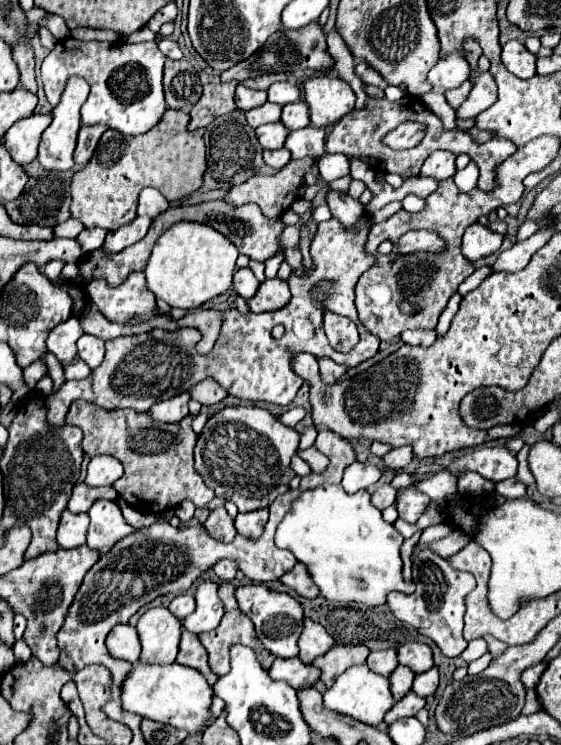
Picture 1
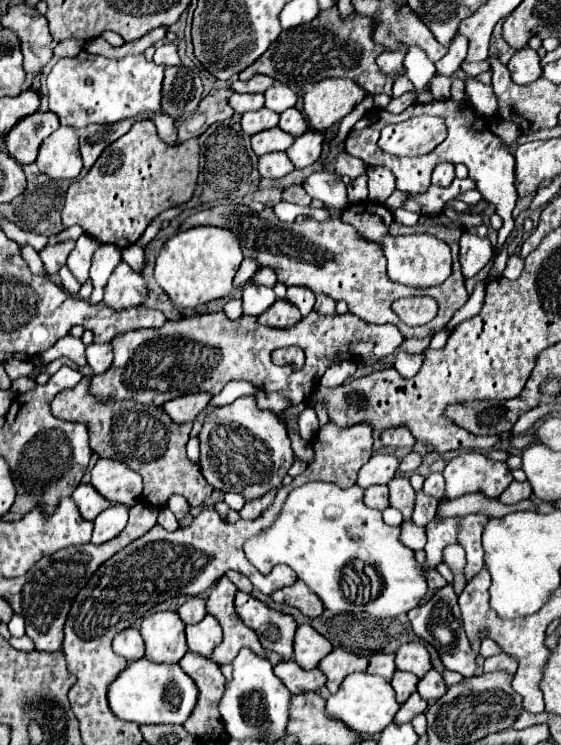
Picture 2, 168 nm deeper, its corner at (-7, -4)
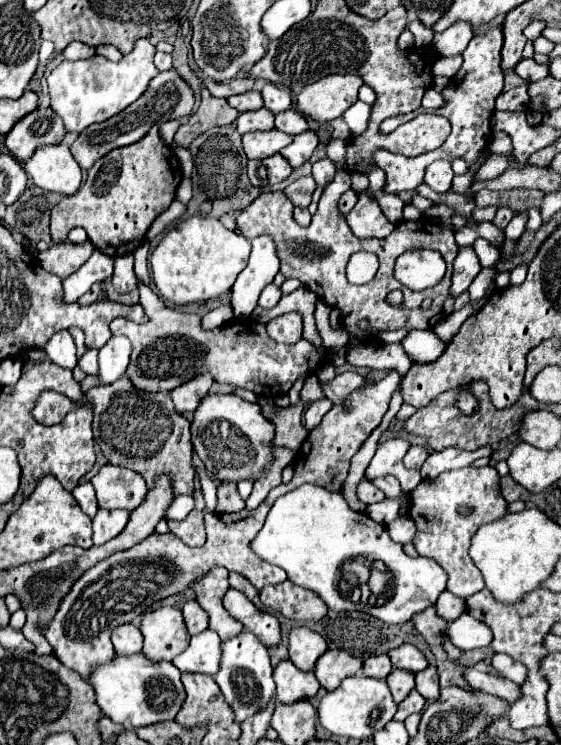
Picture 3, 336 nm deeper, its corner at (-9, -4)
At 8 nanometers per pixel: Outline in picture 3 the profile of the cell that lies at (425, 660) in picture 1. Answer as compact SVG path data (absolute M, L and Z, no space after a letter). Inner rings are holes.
M405 643L397 649L391 649L389 659L391 659L395 669L407 669L407 671L413 671L413 673L427 667L425 655L415 645L409 645L409 643Z

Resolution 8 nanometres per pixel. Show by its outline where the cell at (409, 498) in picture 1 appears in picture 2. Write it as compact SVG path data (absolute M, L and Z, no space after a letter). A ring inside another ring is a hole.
M397 477L389 481L389 501L391 507L399 509L403 513L403 519L411 519L415 509L415 489L411 487L407 477Z

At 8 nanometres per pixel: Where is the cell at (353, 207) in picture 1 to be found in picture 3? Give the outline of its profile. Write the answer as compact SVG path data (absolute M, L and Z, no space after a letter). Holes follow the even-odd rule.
M329 157L313 163L313 179L317 185L329 185L329 181L333 181L337 167L333 165L333 161Z

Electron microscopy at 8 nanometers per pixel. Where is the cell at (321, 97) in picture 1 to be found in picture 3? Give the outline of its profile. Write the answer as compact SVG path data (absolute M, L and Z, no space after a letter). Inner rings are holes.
M327 75L303 87L297 95L297 109L319 123L333 121L357 101L361 85L363 79L359 75Z

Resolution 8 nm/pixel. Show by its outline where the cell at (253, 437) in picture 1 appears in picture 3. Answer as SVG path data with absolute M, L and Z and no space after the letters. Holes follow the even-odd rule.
M235 393L205 395L201 405L195 409L195 419L191 421L193 449L215 481L239 483L249 477L261 477L261 469L273 451L271 439L273 425L269 425L269 421L261 415L261 407L241 399Z

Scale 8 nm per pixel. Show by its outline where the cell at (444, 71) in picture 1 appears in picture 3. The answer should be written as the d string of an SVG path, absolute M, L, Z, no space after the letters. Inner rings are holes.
M457 21L443 33L435 33L433 37L433 47L441 57L451 57L451 55L461 55L467 47L467 43L473 37L473 29L467 21Z

